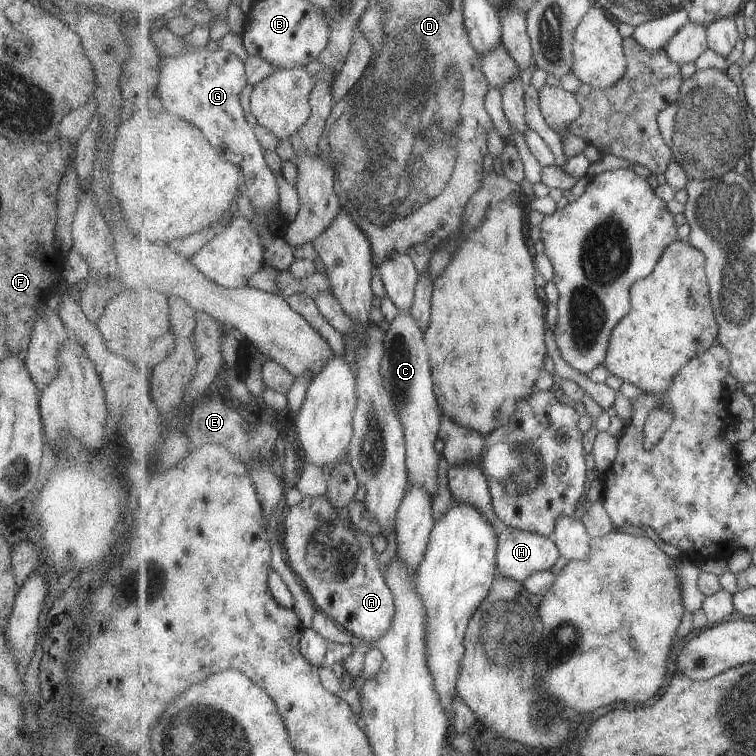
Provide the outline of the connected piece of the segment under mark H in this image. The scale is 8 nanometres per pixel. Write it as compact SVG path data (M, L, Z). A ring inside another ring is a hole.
M501 528L498 536L499 573L523 583L537 571L549 571L559 560L560 548L550 537L539 533Z

